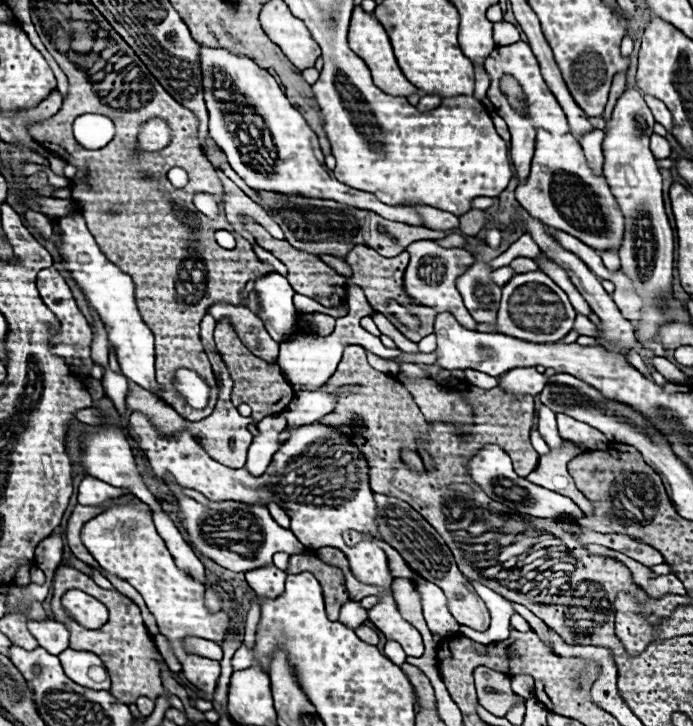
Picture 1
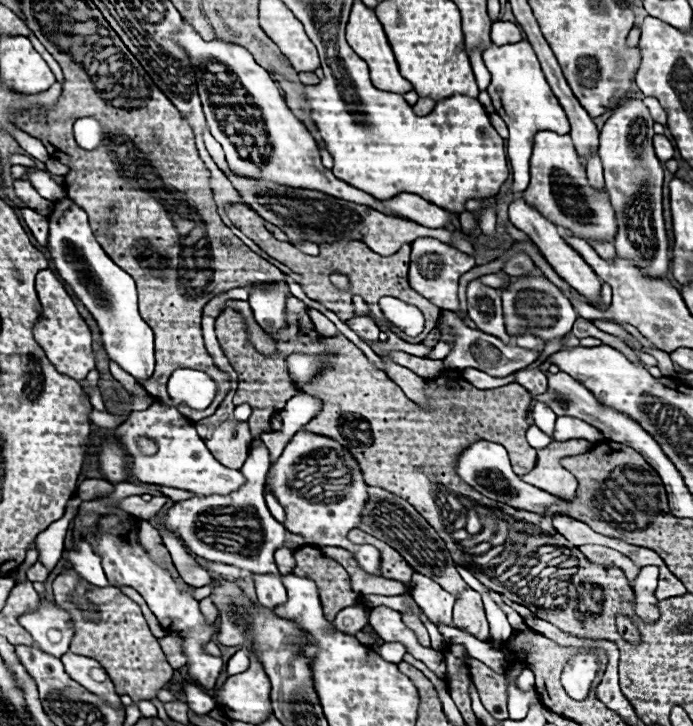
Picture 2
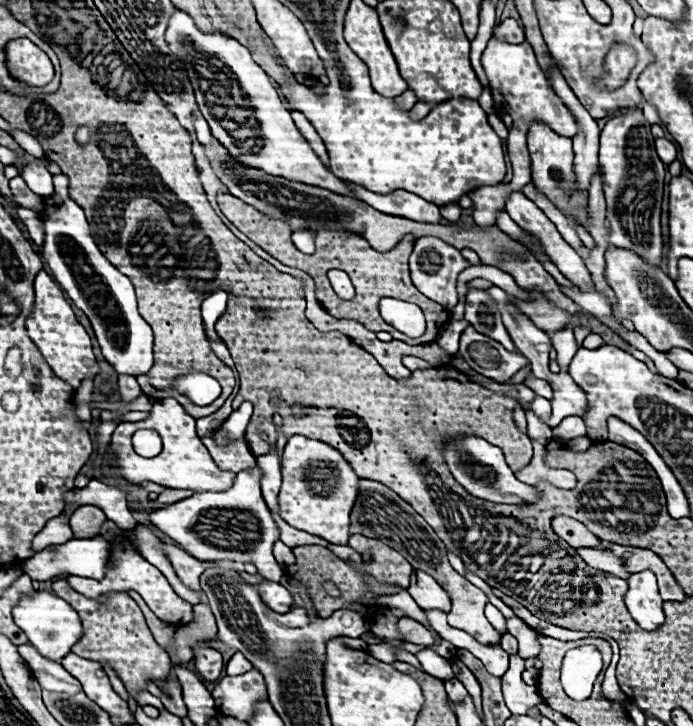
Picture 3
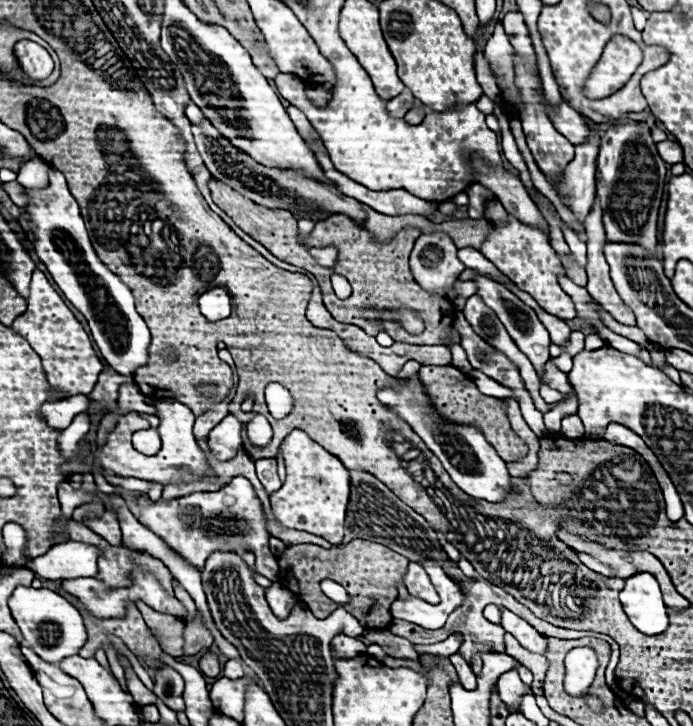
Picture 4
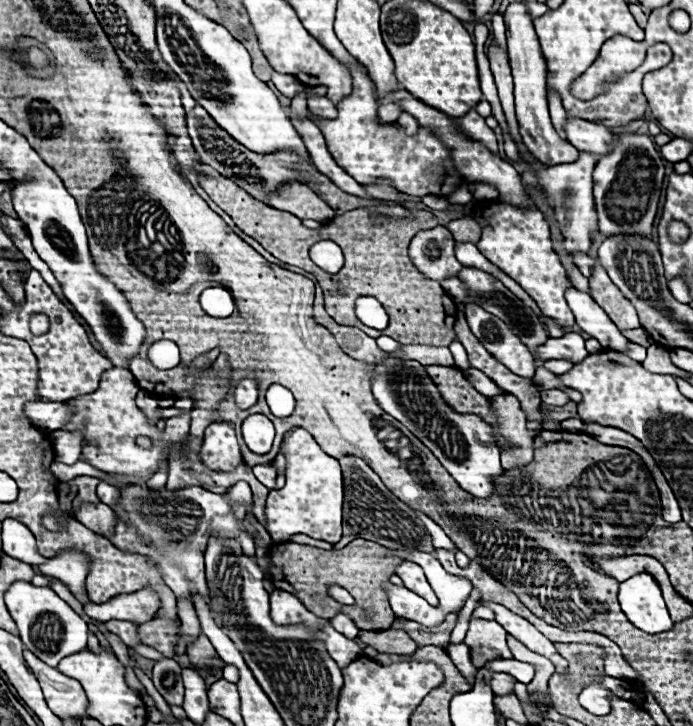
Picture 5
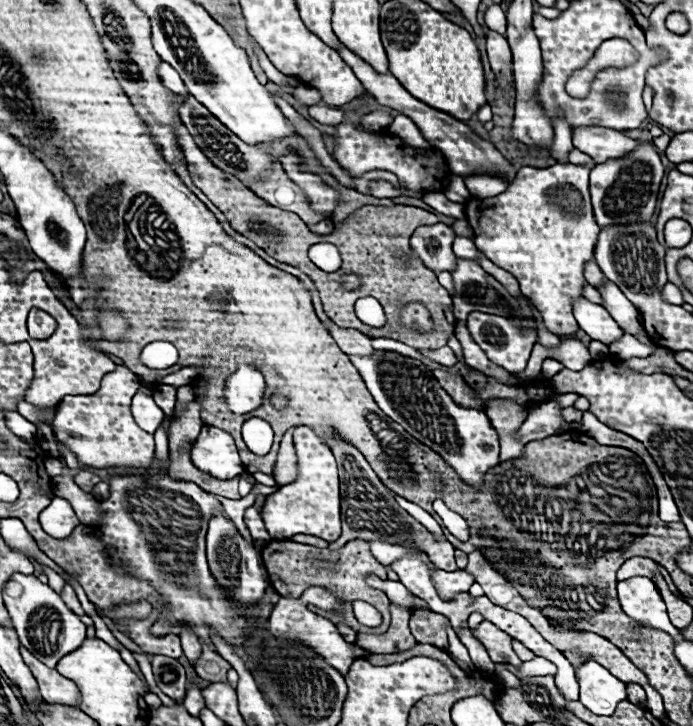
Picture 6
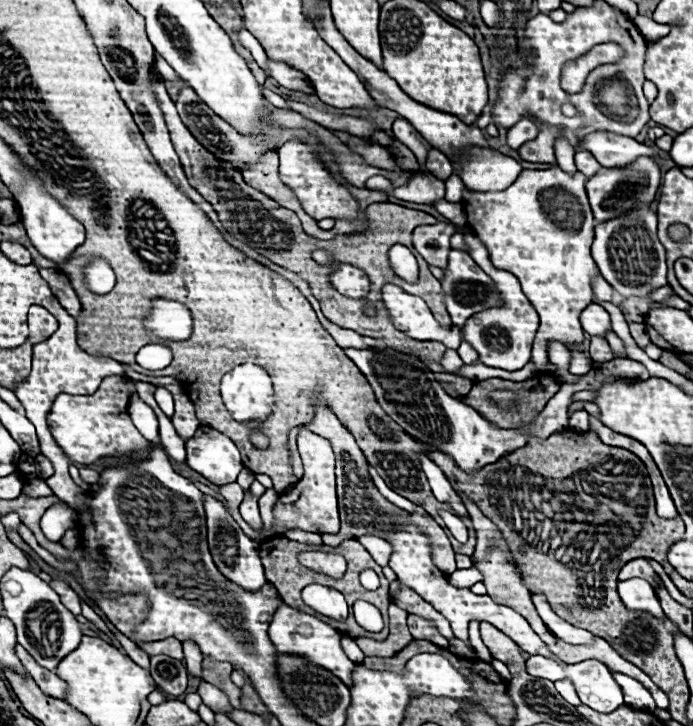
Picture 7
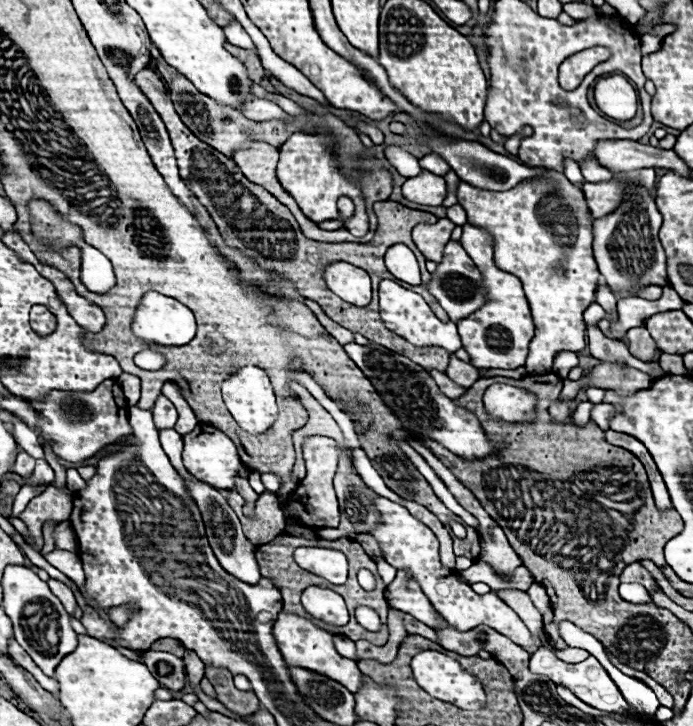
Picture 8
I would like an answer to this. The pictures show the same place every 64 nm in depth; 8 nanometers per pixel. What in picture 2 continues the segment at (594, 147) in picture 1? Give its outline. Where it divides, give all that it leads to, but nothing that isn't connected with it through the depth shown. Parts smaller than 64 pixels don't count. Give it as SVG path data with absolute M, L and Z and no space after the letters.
M594 154L594 156L588 160L588 168L586 168L586 172L588 172L588 182L590 182L590 186L594 186L596 190L604 188L602 164L600 164L600 158L598 158L598 154Z

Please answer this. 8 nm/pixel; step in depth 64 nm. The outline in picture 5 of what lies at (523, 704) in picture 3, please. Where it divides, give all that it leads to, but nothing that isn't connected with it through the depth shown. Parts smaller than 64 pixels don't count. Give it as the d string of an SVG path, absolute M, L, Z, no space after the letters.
M494 674L492 676L492 690L494 690L494 694L508 694L508 692L514 692L512 690L512 686L514 686L514 678L512 676L506 676L506 674Z

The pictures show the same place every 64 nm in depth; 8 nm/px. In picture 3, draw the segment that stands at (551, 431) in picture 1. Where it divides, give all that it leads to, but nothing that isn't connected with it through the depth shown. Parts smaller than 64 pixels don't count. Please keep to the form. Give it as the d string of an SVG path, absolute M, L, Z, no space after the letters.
M534 396L534 400L532 400L532 408L536 410L536 416L542 420L542 422L546 422L548 420L548 416L550 416L550 402L548 400L544 400L542 396Z

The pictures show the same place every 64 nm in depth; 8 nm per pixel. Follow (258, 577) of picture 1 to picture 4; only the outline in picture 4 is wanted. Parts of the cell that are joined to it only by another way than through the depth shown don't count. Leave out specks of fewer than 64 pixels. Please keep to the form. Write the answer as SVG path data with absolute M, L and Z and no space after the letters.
M274 582L270 588L266 588L266 600L268 600L272 612L276 614L276 618L280 618L280 620L288 618L292 608L298 604L296 596L290 590L286 590L284 586L280 586L278 582Z

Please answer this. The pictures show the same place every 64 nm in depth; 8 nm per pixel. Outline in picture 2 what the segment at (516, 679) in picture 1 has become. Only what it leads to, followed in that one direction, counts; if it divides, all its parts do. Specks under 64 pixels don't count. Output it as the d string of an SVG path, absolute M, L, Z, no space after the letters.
M523 669L523 672L517 678L517 686L524 691L529 691L535 688L535 677L528 669Z

